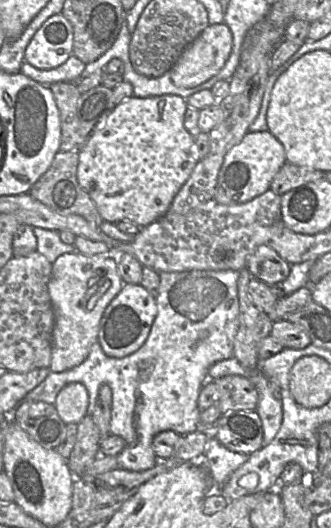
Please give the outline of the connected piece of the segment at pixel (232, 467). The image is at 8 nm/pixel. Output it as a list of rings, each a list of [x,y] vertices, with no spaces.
[[[215,436],[208,438],[204,455],[207,457],[207,471],[213,479],[214,487],[225,484],[249,456],[229,450]]]

